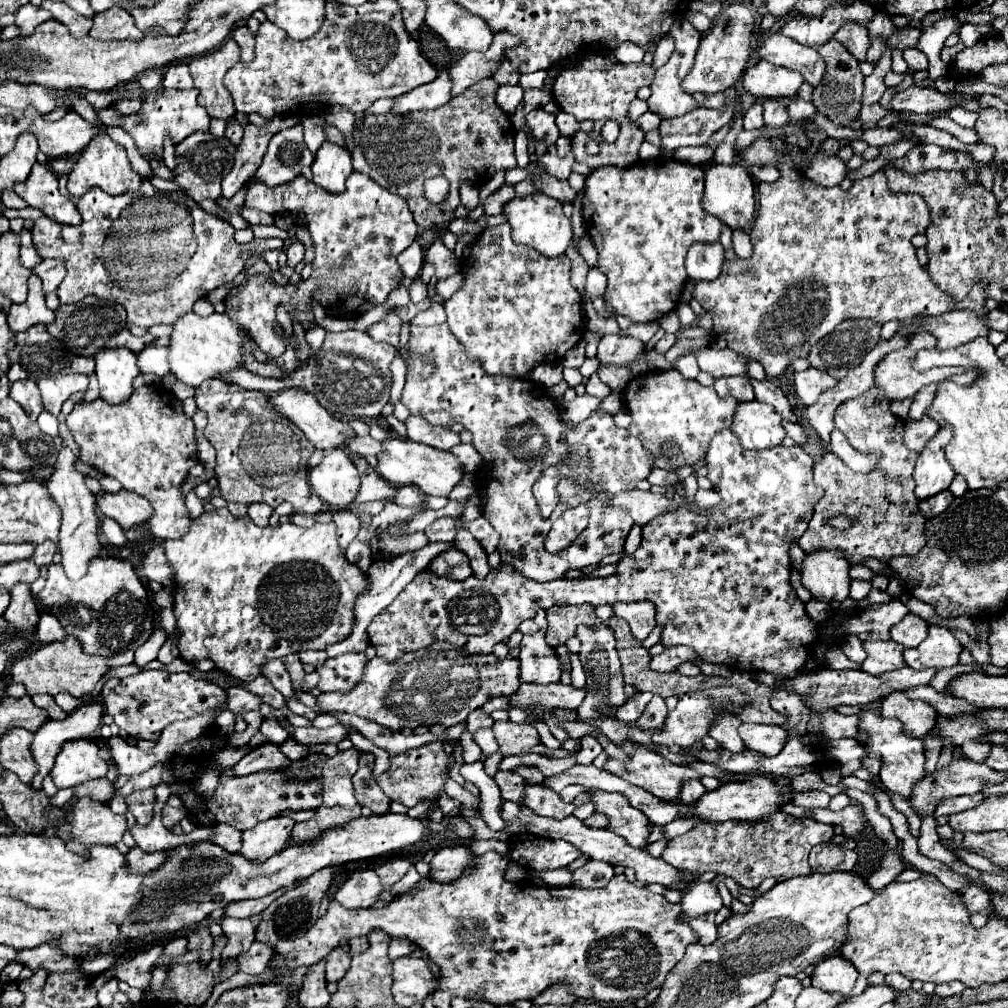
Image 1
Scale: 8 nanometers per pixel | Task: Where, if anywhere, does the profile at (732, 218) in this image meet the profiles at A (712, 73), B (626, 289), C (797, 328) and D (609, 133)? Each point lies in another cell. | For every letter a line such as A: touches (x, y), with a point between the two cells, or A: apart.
A: apart
B: touches (701, 199)
C: touches (755, 207)
D: apart

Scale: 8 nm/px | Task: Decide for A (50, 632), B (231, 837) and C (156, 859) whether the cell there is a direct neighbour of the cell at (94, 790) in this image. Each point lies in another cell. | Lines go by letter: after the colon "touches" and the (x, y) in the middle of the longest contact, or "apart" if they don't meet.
A: apart
B: apart
C: apart

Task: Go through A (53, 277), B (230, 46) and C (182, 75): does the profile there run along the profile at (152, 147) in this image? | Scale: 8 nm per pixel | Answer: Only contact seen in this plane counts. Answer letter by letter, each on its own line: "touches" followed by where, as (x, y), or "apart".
A: apart
B: touches (200, 104)
C: touches (176, 89)

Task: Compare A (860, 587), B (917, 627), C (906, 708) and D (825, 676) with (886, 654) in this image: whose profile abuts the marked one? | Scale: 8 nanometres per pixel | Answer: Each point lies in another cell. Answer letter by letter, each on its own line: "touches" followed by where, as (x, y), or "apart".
A: apart
B: touches (898, 642)
C: apart
D: touches (882, 674)

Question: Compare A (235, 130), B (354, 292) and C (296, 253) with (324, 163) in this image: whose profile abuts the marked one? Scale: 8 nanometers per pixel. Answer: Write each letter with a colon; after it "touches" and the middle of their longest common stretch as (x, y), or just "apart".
A: apart
B: touches (330, 191)
C: apart

